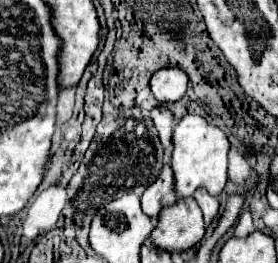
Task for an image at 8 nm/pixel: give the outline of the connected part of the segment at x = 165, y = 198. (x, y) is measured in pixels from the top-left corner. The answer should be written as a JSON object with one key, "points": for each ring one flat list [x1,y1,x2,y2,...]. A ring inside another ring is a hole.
{"points":[[166,163,162,167,162,173,158,175,158,179,144,191,142,195,142,211,148,217,158,217,160,209,166,205,176,203,176,189,174,189,174,177,172,177,172,169]]}

